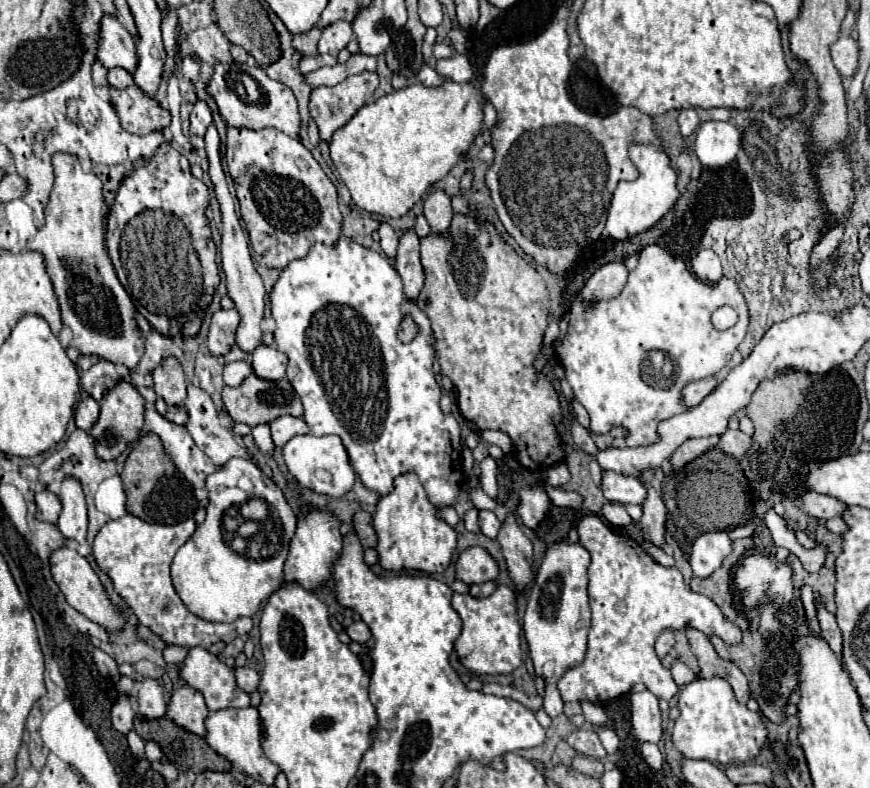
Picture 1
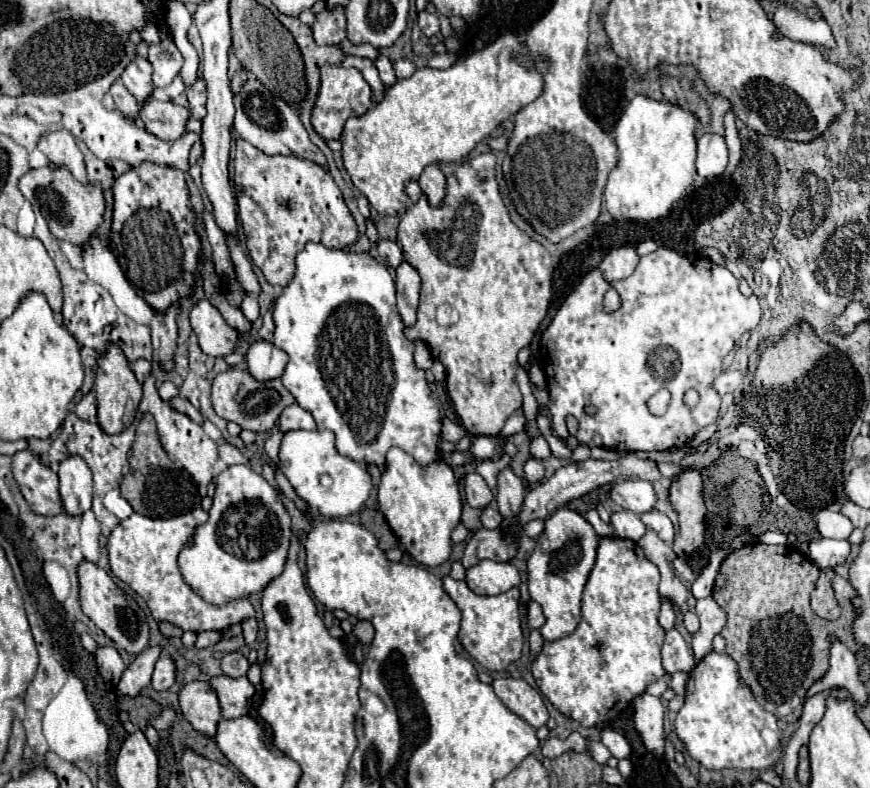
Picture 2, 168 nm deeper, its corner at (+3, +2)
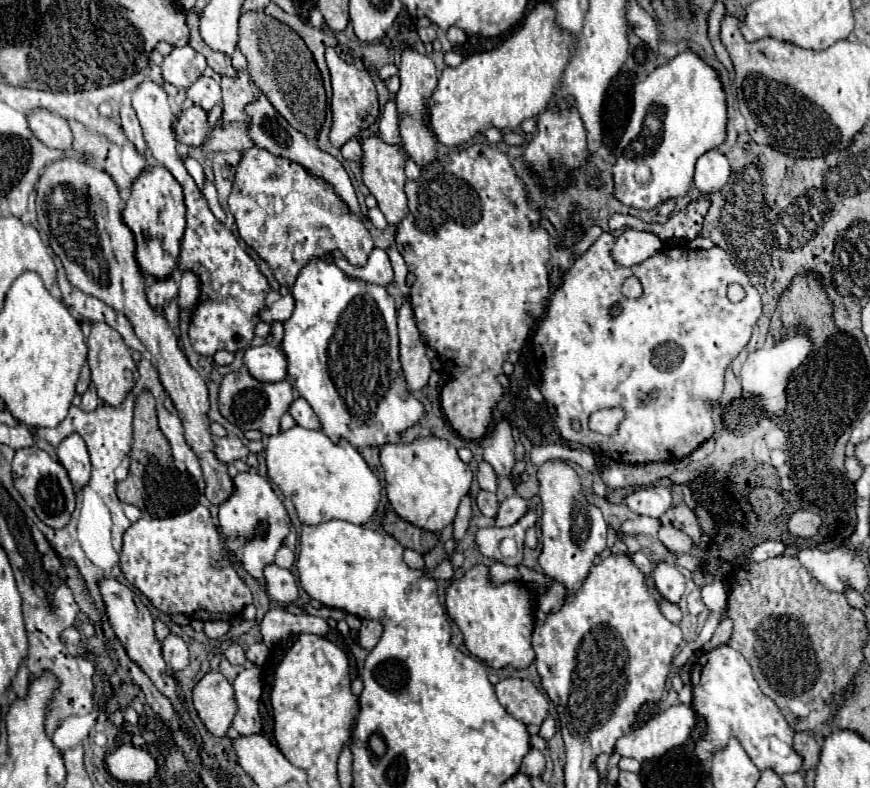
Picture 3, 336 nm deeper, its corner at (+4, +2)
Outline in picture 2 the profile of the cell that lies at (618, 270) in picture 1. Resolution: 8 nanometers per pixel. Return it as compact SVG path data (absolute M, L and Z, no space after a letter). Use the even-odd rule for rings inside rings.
M623 246L623 248L617 248L617 250L609 252L601 260L599 268L601 268L605 280L609 284L613 284L613 282L619 282L619 280L625 280L627 276L631 276L635 266L637 266L637 262L639 262L639 256L637 256L635 248Z

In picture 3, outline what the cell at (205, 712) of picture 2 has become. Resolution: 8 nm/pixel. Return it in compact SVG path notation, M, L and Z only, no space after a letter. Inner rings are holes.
M210 670L194 688L194 708L214 736L226 736L236 716L232 684L218 670Z

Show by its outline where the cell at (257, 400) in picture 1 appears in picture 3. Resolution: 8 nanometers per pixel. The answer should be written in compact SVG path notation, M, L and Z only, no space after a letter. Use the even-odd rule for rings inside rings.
M242 368L238 372L230 372L224 376L218 396L218 408L220 414L240 430L260 430L264 436L272 436L280 432L280 418L286 414L292 400L294 400L294 392L286 380L266 384L252 378L250 372Z

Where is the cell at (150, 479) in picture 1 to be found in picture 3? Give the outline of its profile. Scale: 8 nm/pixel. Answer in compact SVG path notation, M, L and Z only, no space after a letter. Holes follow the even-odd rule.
M144 390L136 396L134 404L134 442L130 450L130 470L126 480L118 482L118 498L120 502L132 504L142 510L144 516L150 518L168 518L176 514L184 514L198 504L198 488L188 474L182 474L172 460L168 438L160 432L156 420L154 396Z

